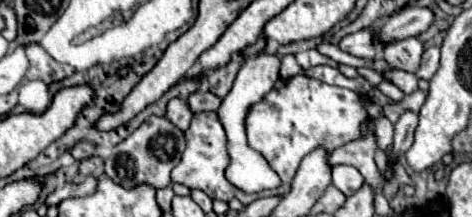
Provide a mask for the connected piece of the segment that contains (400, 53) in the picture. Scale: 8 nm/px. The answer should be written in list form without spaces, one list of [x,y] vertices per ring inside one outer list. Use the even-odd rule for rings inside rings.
[[[409,37],[403,41],[395,41],[385,47],[383,57],[393,69],[403,69],[415,73],[419,69],[423,55],[423,43],[417,37]]]

